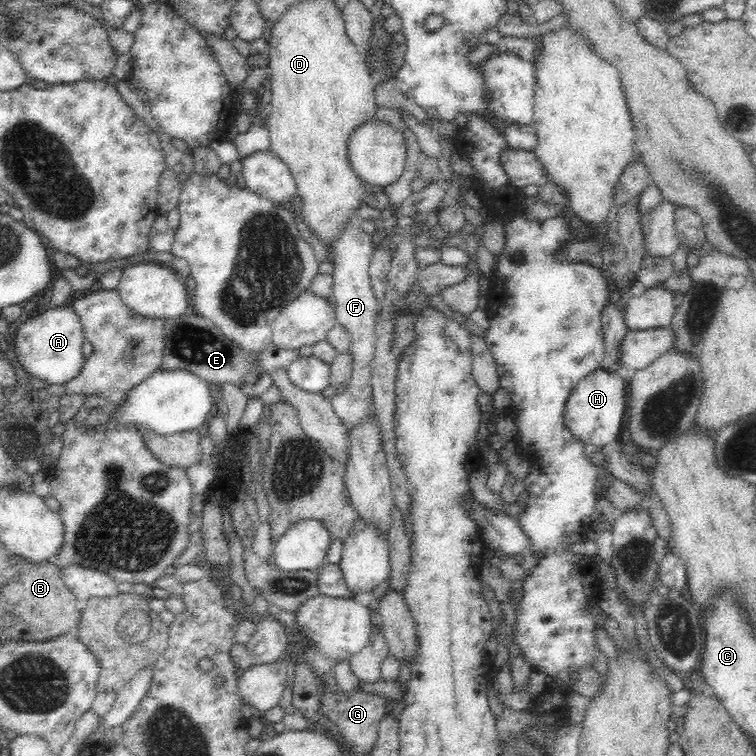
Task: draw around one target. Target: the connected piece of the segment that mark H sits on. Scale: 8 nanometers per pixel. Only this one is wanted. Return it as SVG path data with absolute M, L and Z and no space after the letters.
M601 366L585 376L572 389L568 397L563 419L571 433L584 445L604 448L609 442L620 442L627 412L627 386L622 377Z

